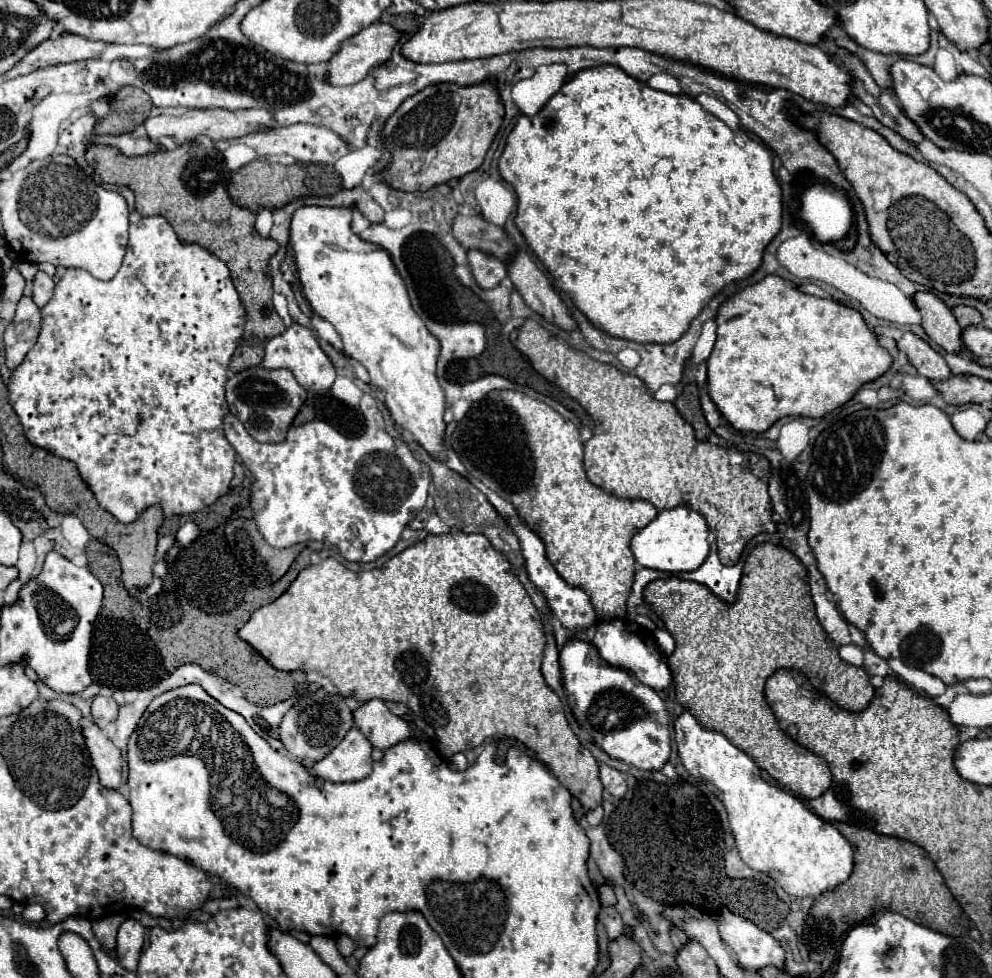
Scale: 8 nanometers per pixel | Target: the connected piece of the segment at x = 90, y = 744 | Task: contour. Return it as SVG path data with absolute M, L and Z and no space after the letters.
M95 723L83 727L83 737L91 761L99 773L101 785L109 789L117 789L121 783L121 763L123 763L121 751L113 745L111 739L103 735L103 731Z

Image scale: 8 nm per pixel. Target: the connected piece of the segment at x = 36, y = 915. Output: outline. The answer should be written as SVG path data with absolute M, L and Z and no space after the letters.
M25 905L23 909L23 919L25 921L43 921L45 919L45 911L41 905Z

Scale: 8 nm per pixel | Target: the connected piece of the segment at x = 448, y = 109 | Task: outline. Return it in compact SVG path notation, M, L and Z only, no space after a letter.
M485 81L473 87L457 87L453 83L425 87L417 95L403 101L401 107L383 125L383 145L391 153L391 163L385 171L381 171L381 179L397 191L427 191L435 185L447 183L453 177L459 179L465 173L479 169L495 133L499 131L503 115L505 111L499 101L495 81Z

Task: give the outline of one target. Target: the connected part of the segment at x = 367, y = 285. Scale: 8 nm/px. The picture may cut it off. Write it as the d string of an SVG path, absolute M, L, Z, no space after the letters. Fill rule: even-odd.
M347 207L297 209L291 219L289 243L295 251L303 293L313 311L337 329L345 355L369 371L371 385L385 393L395 423L411 431L425 451L445 461L445 393L435 375L439 343L413 311L389 253L351 231L351 209Z

